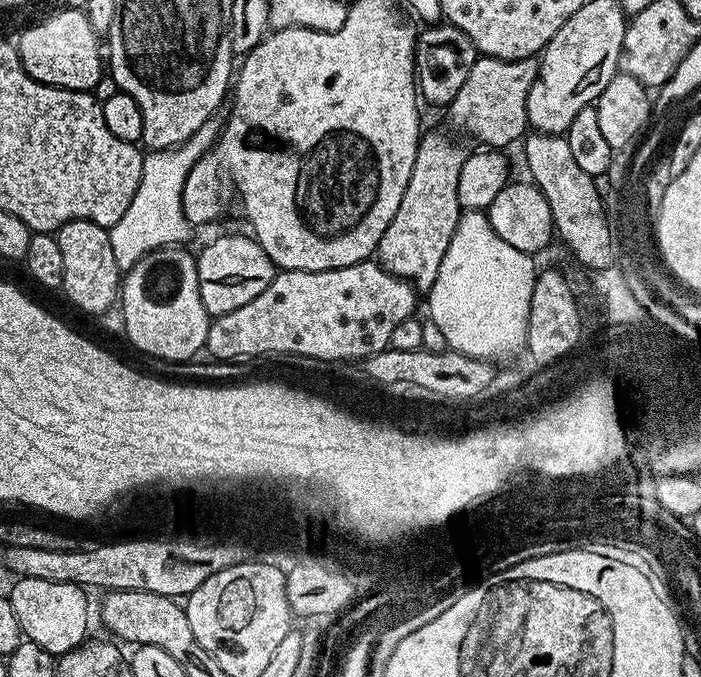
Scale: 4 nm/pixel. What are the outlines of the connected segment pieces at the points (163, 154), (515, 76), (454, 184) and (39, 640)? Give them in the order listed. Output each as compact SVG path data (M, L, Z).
M212 116L206 122L202 122L202 127L194 134L190 134L186 142L173 148L163 148L157 152L149 151L145 155L142 182L138 182L134 202L130 202L126 214L122 214L122 218L118 218L118 222L114 222L114 226L108 229L110 247L114 250L114 262L118 262L120 269L133 268L146 254L159 248L184 246L189 243L188 235L194 232L194 228L189 224L184 213L182 190L198 158L211 152L212 145L219 140L221 127L221 117Z
M480 56L470 66L470 74L466 82L462 82L462 90L446 109L448 120L456 132L465 132L468 136L480 136L481 145L492 150L507 149L507 144L512 144L521 139L529 131L530 125L526 114L526 98L530 94L530 86L536 80L540 69L539 59L527 56L521 60L499 60L493 56Z
M425 131L421 135L406 194L402 194L402 203L398 205L394 218L390 218L390 226L386 226L386 234L382 234L376 247L374 256L378 263L390 274L408 281L417 293L431 292L434 278L438 278L438 270L442 267L442 258L446 258L446 250L450 250L450 238L454 238L454 230L462 215L458 202L458 174L462 174L465 155L465 149L460 149L444 132Z
M25 576L15 581L10 592L14 615L23 635L34 641L42 650L54 657L74 650L85 643L88 632L88 596L89 593L79 584L66 582L46 582L42 578Z

